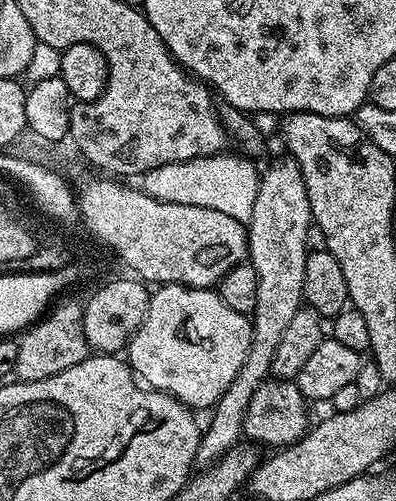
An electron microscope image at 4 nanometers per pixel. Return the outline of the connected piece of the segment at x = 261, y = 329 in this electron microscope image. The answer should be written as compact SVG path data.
M283 157L260 177L258 198L254 200L254 213L246 225L248 232L247 258L258 273L258 305L252 310L252 339L250 352L243 362L239 376L230 383L230 389L222 395L213 408L209 427L201 434L196 460L210 465L237 446L243 438L245 415L251 397L271 374L274 353L282 341L283 330L290 326L294 313L302 305L306 257L310 250L308 230L313 230L314 220L310 209L310 197L306 193L304 174L296 160Z

